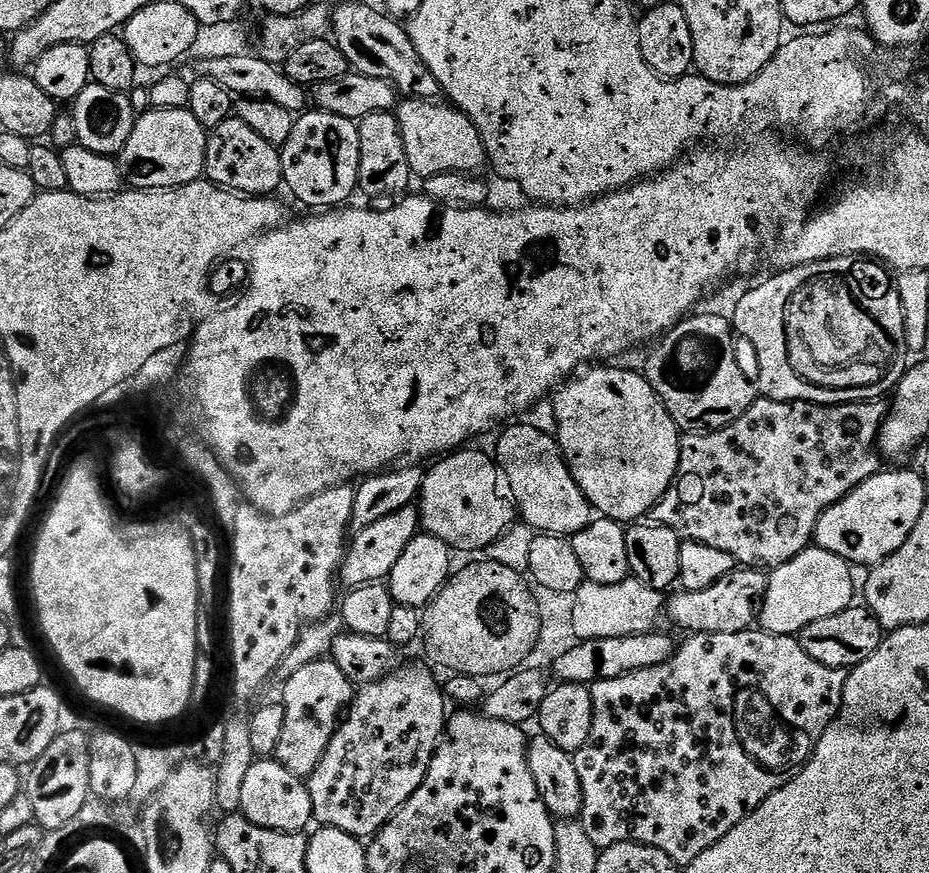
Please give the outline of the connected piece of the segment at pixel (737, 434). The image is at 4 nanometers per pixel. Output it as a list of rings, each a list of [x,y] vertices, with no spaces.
[[[757,398],[752,405],[733,424],[725,428],[716,428],[713,432],[694,432],[685,435],[680,442],[680,461],[678,470],[674,474],[672,484],[666,490],[666,494],[652,508],[650,516],[655,523],[666,526],[678,534],[681,541],[693,540],[706,546],[714,546],[714,550],[726,550],[736,559],[740,566],[763,566],[771,570],[777,564],[784,564],[792,560],[802,550],[806,550],[814,540],[816,527],[820,521],[820,515],[830,506],[834,506],[846,494],[850,494],[862,482],[875,476],[882,468],[882,457],[878,451],[878,437],[880,424],[886,415],[885,405],[880,402],[861,402],[859,404],[808,404],[804,400],[770,400]]]

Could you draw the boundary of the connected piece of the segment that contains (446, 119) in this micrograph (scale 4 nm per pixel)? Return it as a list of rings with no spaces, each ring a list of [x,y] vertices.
[[[401,99],[394,111],[402,130],[402,142],[406,146],[406,158],[412,167],[413,177],[427,178],[447,172],[475,173],[476,168],[485,167],[484,143],[466,113],[451,103],[436,104],[435,99]]]

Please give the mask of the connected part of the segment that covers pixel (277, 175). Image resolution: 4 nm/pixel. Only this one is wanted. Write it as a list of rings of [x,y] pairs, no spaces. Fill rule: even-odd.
[[[235,118],[222,122],[222,126],[211,129],[208,138],[208,149],[204,159],[204,176],[211,180],[219,188],[227,188],[229,192],[238,192],[246,196],[255,196],[257,198],[268,198],[273,195],[272,192],[278,189],[284,183],[282,174],[282,162],[280,161],[280,148],[277,145],[266,142],[262,134],[254,134],[246,122]]]

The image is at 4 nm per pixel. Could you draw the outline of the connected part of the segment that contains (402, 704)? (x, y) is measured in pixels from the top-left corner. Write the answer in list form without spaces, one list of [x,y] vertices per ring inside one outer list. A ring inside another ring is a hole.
[[[416,664],[410,665],[409,668],[400,666],[389,672],[387,676],[383,676],[381,680],[359,685],[355,689],[351,704],[348,705],[340,723],[336,726],[336,732],[330,738],[330,746],[326,746],[326,754],[322,754],[318,766],[314,766],[312,773],[306,777],[306,783],[310,790],[310,802],[312,803],[312,818],[317,825],[342,830],[357,838],[371,838],[383,830],[388,819],[396,815],[397,810],[414,794],[414,790],[418,790],[418,786],[422,786],[422,782],[426,778],[426,770],[446,732],[446,711],[444,712],[446,697],[442,691],[441,681],[436,681],[432,677],[431,670],[433,671],[433,669],[428,668],[419,668]]]

